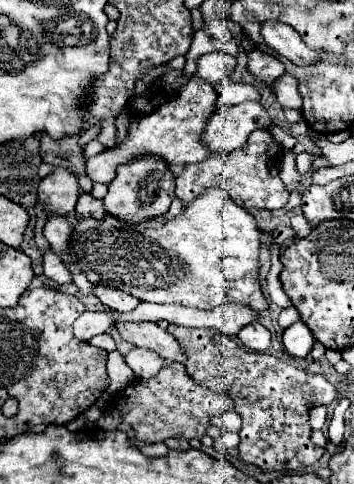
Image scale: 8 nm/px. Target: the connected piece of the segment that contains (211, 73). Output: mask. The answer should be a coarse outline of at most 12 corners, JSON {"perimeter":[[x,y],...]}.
{"perimeter":[[206,53],[196,77],[218,85],[236,69],[236,57]]}

